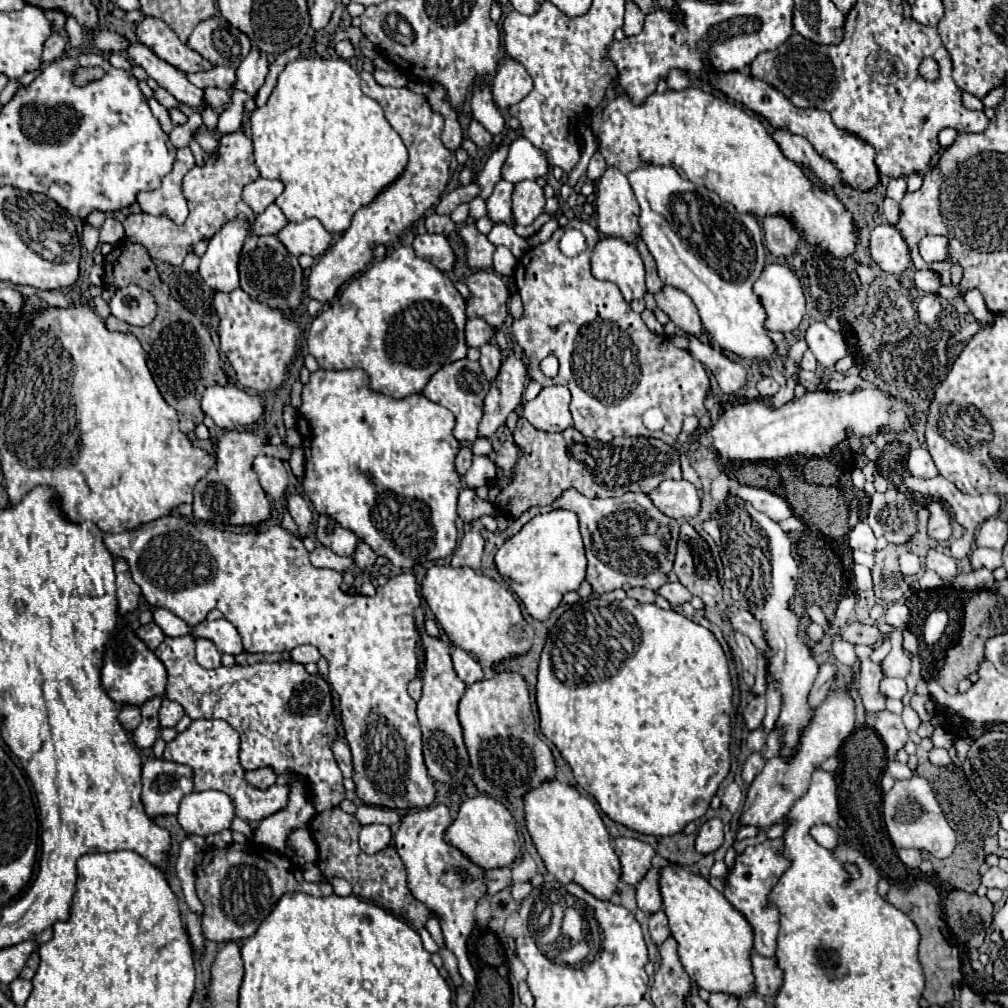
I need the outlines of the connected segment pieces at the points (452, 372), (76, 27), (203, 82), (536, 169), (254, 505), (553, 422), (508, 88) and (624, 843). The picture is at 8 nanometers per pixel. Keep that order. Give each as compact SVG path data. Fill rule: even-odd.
M459 359L453 361L449 365L443 365L425 385L423 395L433 401L443 405L445 409L449 409L455 415L455 429L453 435L457 441L475 441L477 439L477 425L481 421L481 407L483 407L483 399L489 391L489 381L481 371L481 365L477 361L469 361L469 359Z
M72 17L66 18L65 29L72 48L78 48L83 42L83 30L77 21Z
M213 67L213 69L203 71L203 73L191 73L191 75L187 75L187 79L195 87L199 87L199 89L205 89L205 87L221 87L221 89L229 91L235 85L237 73L231 67Z
M515 139L509 147L509 155L503 163L503 179L509 183L519 183L525 179L543 177L549 165L539 149L535 149L527 139Z
M233 429L217 437L217 465L195 485L193 489L193 515L195 519L209 523L229 523L229 525L253 525L269 517L269 499L259 485L259 477L253 469L253 459L257 453L271 453L276 458L289 461L287 445L261 445L261 439L253 431Z
M563 385L543 387L541 393L523 405L523 417L541 431L565 431L573 425L571 413L569 413L569 401L571 393Z
M507 57L495 73L491 93L497 107L505 109L519 103L531 89L533 89L533 79L527 73L527 69L519 61Z
M617 837L613 841L613 849L621 861L621 881L635 887L651 869L655 849L649 843L627 837Z

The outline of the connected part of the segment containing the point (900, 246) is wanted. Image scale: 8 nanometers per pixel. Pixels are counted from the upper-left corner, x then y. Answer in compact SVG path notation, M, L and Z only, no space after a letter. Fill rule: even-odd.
M877 225L869 235L871 259L887 273L901 273L909 265L909 247L901 231L891 225Z

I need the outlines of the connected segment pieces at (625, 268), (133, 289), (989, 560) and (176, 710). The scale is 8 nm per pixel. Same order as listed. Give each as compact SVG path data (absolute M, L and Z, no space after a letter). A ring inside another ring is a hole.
M601 237L591 255L591 275L615 283L625 301L645 295L645 269L637 249L619 237Z
M127 285L117 289L109 301L109 307L111 315L135 327L149 325L157 315L153 295L149 291L143 291L139 285Z
M977 547L973 553L971 553L971 567L973 569L981 569L981 567L987 567L987 569L997 569L1003 565L1003 559L1001 559L1001 551L997 549L985 549L985 547Z
M163 699L163 705L159 709L159 725L161 727L175 727L179 723L179 719L183 717L183 709L181 705L177 705L175 701Z

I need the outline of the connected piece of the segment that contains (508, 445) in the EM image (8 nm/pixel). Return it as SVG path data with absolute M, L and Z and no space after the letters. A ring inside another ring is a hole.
M507 439L507 441L501 445L501 449L495 453L495 463L497 463L497 467L499 467L501 471L509 473L509 471L513 469L513 465L517 463L517 457L519 457L517 445L513 443L513 439Z

